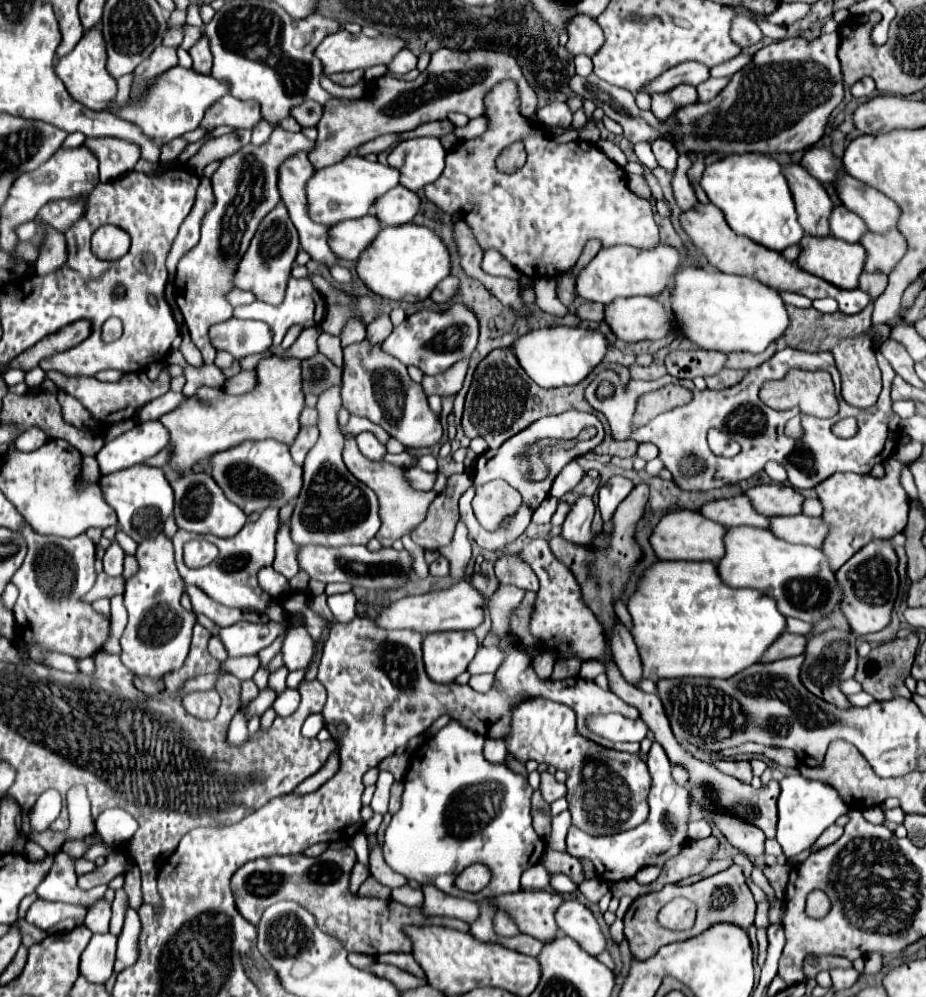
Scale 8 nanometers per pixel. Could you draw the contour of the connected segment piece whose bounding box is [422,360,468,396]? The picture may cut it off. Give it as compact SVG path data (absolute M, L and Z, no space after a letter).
M468 360L458 362L456 368L444 372L444 374L438 374L438 376L424 376L422 388L424 388L426 396L432 396L432 394L438 394L438 396L452 396L452 394L460 392L462 382L464 382L464 376L466 376L466 366L468 366Z

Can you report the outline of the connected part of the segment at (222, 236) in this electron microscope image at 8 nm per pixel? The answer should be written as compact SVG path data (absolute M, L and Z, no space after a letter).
M276 128L266 144L246 144L236 154L226 156L212 176L216 206L204 216L200 242L180 258L176 272L176 284L180 286L176 304L182 310L192 342L202 352L204 364L212 364L216 356L214 346L208 342L208 328L232 318L232 306L226 302L226 294L232 290L236 266L248 250L260 220L282 200L278 194L280 162L288 154L296 154L300 150L310 152L312 146L314 144L302 132L294 134L284 128Z

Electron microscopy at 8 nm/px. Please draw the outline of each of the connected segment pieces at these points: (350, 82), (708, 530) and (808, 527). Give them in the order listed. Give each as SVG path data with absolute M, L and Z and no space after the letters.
M362 70L352 72L340 72L340 74L328 74L328 78L340 86L354 86L358 80L362 80Z
M676 510L660 518L660 522L652 528L650 546L660 560L708 560L716 562L724 556L724 532L726 528L704 518L694 510Z
M796 514L796 516L774 516L770 518L770 528L772 534L784 542L792 544L806 544L820 548L824 542L826 526L824 520Z

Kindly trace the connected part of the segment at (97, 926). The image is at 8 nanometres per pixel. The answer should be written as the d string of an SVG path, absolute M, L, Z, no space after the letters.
M100 900L96 906L92 906L84 918L84 924L94 934L108 932L108 922L110 922L110 904L106 900Z

